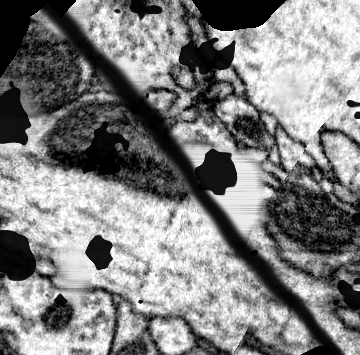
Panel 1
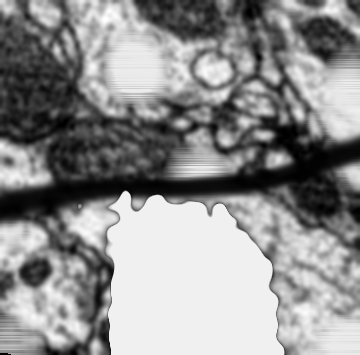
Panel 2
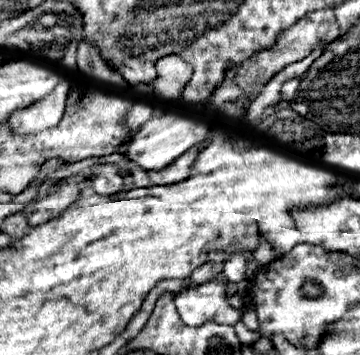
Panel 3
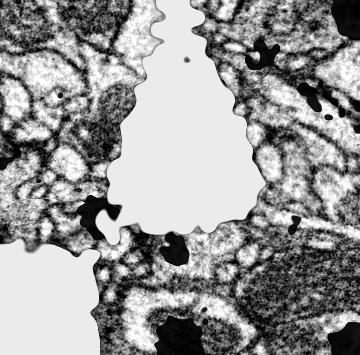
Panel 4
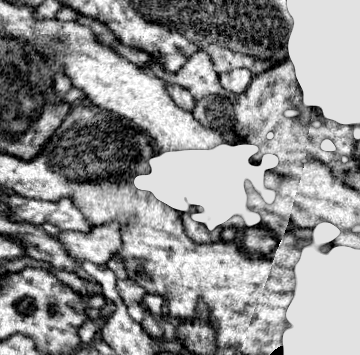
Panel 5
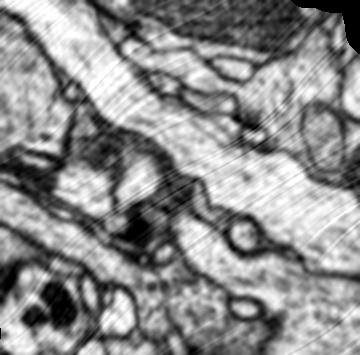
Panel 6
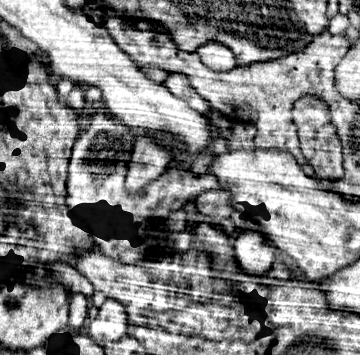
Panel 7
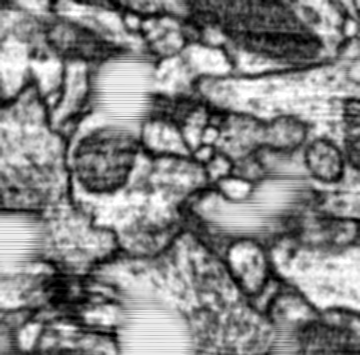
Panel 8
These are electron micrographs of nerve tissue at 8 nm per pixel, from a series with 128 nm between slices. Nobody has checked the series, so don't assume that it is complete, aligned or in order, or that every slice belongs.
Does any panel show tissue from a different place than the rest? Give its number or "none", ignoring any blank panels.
4

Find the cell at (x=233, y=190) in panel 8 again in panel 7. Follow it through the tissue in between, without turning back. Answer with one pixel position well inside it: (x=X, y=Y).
(x=97, y=167)

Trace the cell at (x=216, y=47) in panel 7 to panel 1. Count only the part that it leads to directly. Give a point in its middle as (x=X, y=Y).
(x=245, y=124)

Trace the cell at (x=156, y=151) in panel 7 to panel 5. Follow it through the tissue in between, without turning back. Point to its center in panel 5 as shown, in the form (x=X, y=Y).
(x=104, y=243)

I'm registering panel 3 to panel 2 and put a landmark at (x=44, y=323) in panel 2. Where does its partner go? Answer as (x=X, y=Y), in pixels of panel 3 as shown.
(x=290, y=339)

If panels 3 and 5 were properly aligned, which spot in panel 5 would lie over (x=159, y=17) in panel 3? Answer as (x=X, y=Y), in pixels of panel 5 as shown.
(x=225, y=11)

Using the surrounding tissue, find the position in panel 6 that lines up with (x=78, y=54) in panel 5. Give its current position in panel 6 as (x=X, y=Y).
(x=77, y=33)

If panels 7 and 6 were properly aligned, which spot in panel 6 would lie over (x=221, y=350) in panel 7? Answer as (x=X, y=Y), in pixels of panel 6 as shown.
(x=226, y=339)

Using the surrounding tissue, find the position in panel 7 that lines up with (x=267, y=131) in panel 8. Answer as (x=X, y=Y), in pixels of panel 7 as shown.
(x=268, y=128)

